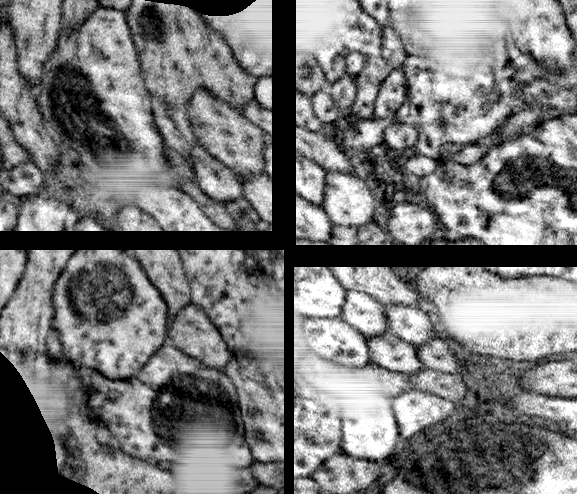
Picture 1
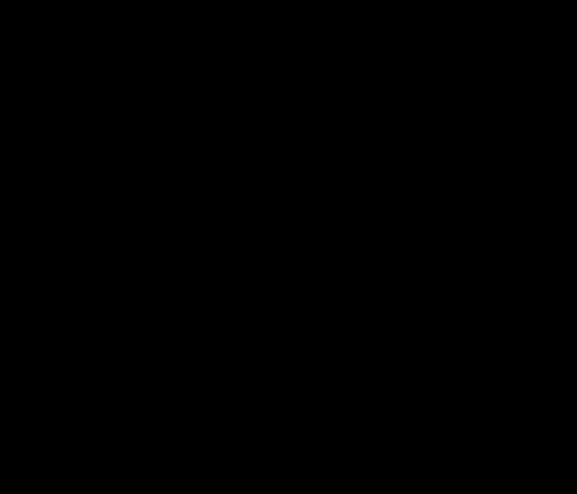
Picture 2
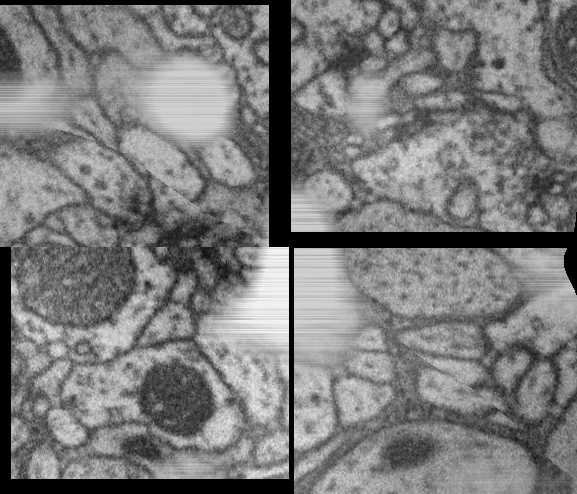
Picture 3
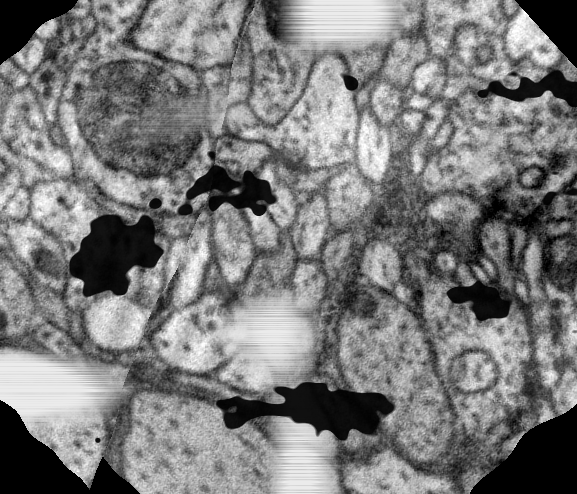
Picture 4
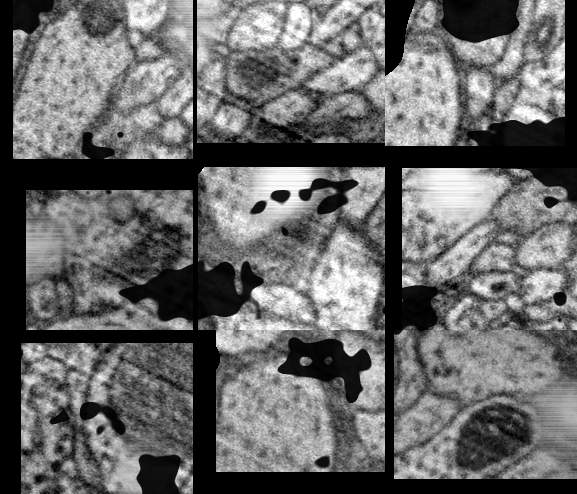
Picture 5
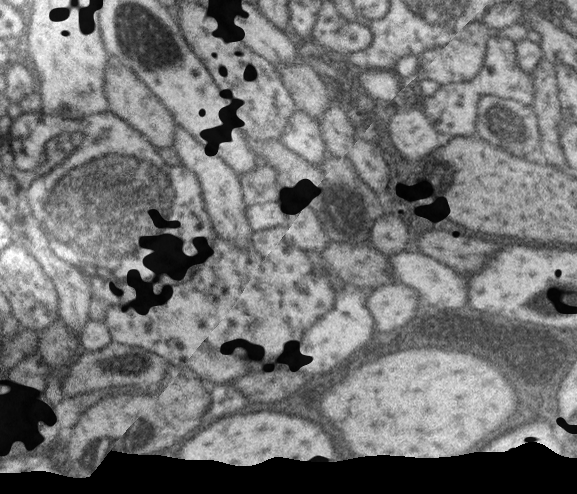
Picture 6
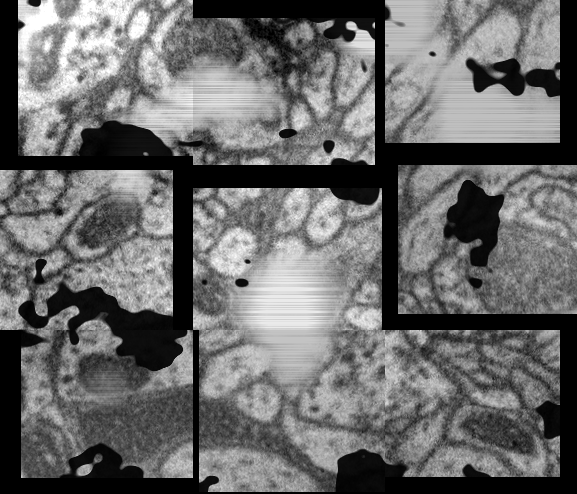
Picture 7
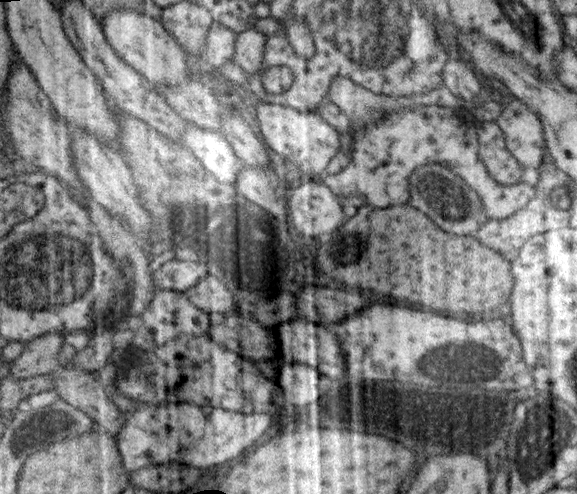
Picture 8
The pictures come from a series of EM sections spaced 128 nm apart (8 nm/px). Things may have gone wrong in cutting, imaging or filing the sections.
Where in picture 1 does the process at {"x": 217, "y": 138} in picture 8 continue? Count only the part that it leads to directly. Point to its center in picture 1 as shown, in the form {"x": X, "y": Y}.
{"x": 364, "y": 314}

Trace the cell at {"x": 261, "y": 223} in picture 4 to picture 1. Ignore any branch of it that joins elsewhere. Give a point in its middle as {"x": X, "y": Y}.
{"x": 332, "y": 340}

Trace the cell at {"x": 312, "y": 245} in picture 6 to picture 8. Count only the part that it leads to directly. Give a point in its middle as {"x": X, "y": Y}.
{"x": 209, "y": 295}

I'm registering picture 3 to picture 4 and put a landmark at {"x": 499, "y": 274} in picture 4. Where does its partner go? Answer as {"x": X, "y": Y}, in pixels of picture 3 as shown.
{"x": 407, "y": 109}

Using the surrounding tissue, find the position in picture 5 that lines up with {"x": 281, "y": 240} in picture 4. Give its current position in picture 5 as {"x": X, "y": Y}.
{"x": 291, "y": 65}

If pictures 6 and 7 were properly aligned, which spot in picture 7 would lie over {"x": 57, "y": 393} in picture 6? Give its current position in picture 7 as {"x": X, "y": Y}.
{"x": 538, "y": 460}

